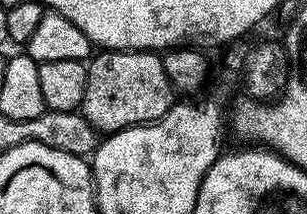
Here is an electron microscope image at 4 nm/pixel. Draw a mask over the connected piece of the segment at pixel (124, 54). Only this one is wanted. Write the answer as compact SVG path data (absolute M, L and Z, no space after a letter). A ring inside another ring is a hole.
M103 49L89 59L86 67L86 87L80 113L95 131L113 132L155 122L170 111L175 101L176 91L171 86L157 53L148 50Z

